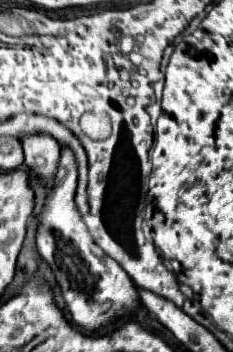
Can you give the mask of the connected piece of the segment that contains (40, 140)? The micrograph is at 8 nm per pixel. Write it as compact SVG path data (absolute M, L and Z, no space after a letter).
M24 135L22 147L26 155L26 167L46 187L52 187L60 163L60 145L50 135Z

